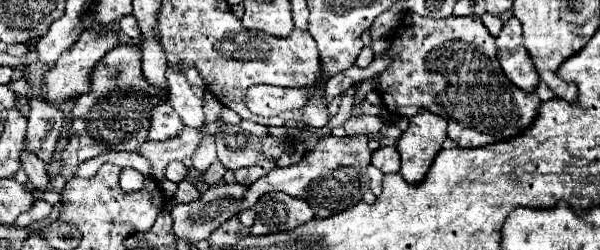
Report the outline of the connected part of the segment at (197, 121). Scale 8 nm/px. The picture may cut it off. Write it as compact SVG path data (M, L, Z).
M167 69L167 81L169 81L169 103L181 115L183 123L195 129L203 127L205 123L203 89L191 85L185 73L173 69Z

